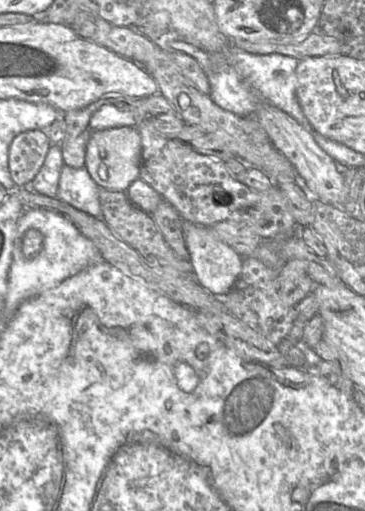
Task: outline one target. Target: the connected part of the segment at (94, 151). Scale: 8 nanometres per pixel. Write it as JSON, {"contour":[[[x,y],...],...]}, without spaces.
{"contour":[[[118,127],[94,132],[86,145],[85,165],[100,188],[126,192],[140,177],[142,143],[135,127]]]}

